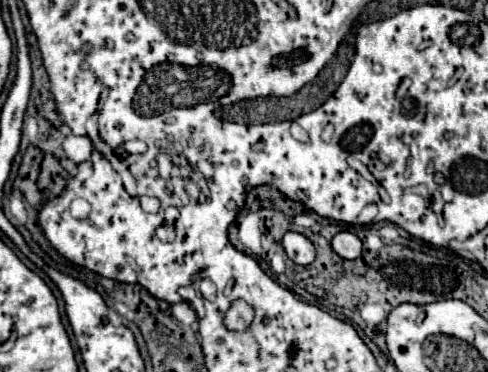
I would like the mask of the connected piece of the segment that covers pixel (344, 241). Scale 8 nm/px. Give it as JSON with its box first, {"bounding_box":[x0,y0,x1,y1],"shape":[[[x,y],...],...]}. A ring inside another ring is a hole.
{"bounding_box":[332,232,362,260],"shape":[[[340,232],[332,238],[332,250],[344,260],[356,260],[362,252],[362,242],[352,232]]]}

